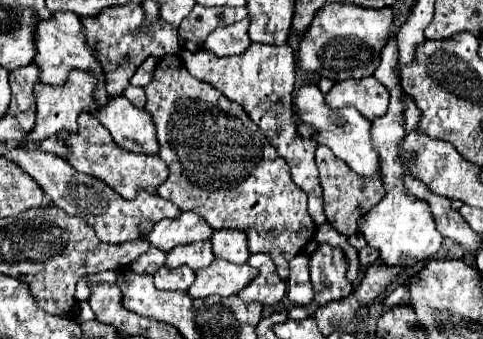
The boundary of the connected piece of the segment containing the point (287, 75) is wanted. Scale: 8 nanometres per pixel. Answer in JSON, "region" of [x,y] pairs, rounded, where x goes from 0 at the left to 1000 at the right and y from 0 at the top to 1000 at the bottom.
{"region":[[[524,127],[511,156],[503,162],[470,162],[449,168],[437,150],[391,156],[375,150],[379,192],[395,221],[408,233],[433,239],[437,251],[453,257],[478,298],[495,304],[507,333],[549,386],[561,428],[573,440],[578,463],[586,463],[598,487],[602,528],[640,575],[640,628],[656,664],[673,658],[669,622],[669,581],[660,563],[660,522],[652,487],[652,434],[656,416],[648,404],[631,410],[615,392],[615,357],[607,351],[607,257],[611,257],[611,215],[615,215],[615,174],[611,150],[590,133],[536,133]]]}

